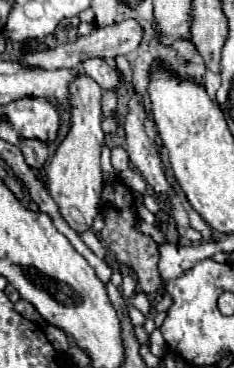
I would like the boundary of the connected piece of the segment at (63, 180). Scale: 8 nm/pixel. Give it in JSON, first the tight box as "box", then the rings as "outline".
{"box":[47,73,105,235],"outline":[[[81,73],[71,85],[71,129],[63,143],[57,147],[57,153],[47,171],[47,191],[55,199],[61,217],[69,223],[73,231],[79,235],[89,231],[93,219],[99,213],[99,199],[103,191],[101,177],[101,147],[105,141],[105,133],[101,129],[101,87]]]}

